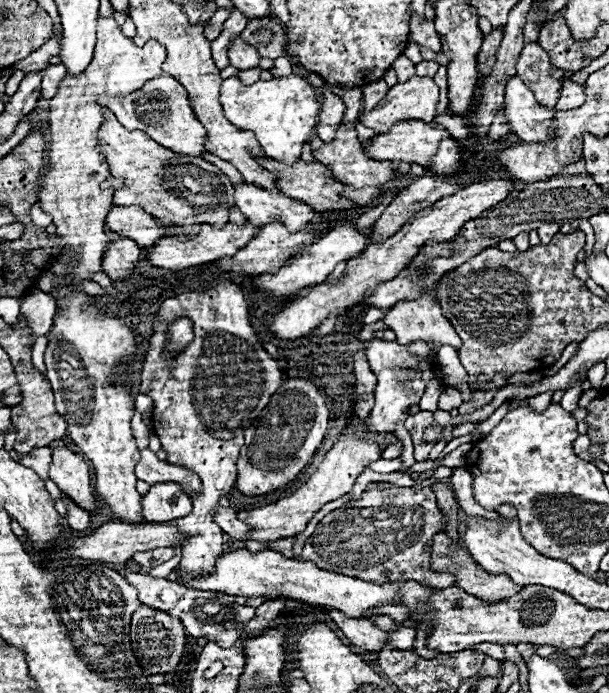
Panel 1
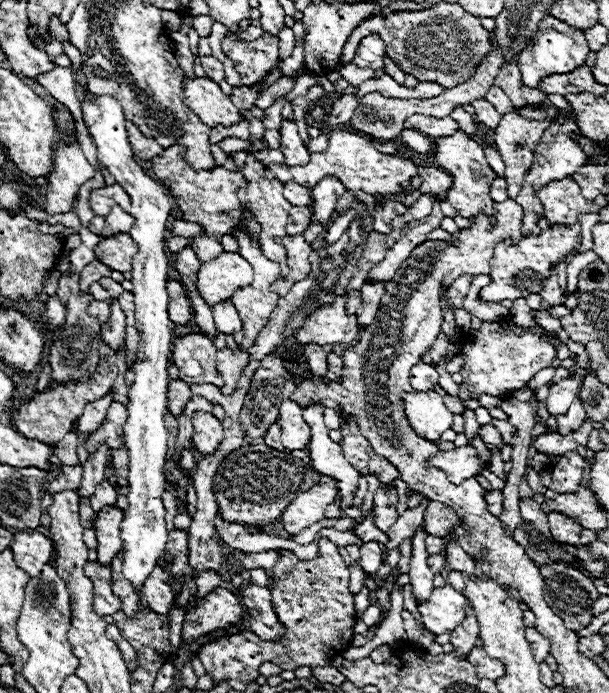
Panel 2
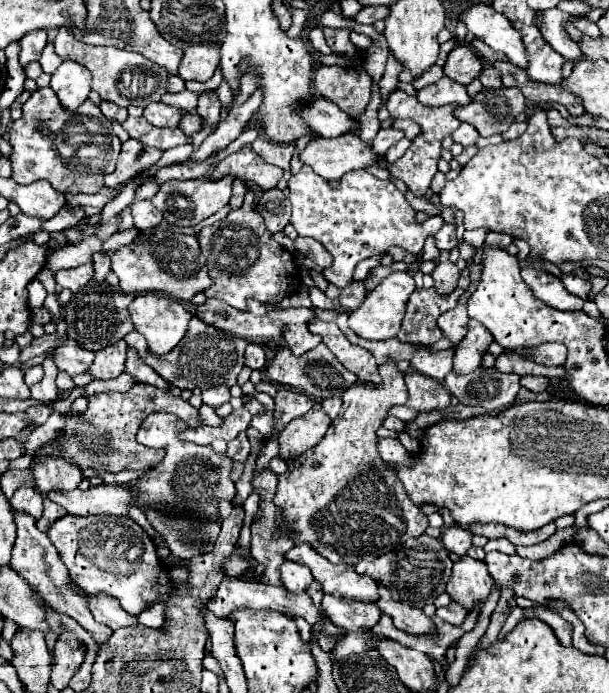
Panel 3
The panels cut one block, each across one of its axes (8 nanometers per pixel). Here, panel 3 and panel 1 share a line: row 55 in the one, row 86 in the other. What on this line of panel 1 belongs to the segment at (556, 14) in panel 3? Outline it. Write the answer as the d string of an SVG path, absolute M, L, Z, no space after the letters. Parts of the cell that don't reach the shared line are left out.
M568 76L562 78L562 88L560 88L560 98L558 98L556 110L572 110L572 108L582 106L582 102L586 102L584 88L580 84L574 84Z

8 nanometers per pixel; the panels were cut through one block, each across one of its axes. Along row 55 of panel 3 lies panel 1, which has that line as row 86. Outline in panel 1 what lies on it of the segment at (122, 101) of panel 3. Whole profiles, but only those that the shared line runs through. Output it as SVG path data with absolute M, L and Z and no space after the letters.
M114 16L108 18L98 18L98 42L94 48L94 56L92 62L86 66L86 70L82 70L80 74L66 74L62 78L62 82L58 84L58 94L50 100L50 132L52 132L52 142L50 142L50 152L48 152L48 172L44 172L42 178L42 190L40 190L40 204L44 208L44 212L48 212L54 218L56 224L56 234L62 238L62 246L66 246L68 250L64 250L58 256L58 262L66 262L70 260L72 254L82 254L78 268L68 274L68 280L62 282L70 282L70 278L74 280L90 280L90 272L100 272L100 258L106 250L106 244L110 242L106 230L104 230L104 220L106 214L112 206L112 198L110 192L102 192L100 184L104 180L110 178L110 170L106 164L106 158L96 150L98 140L96 140L96 132L102 124L102 112L100 112L100 104L96 102L96 96L124 96L130 94L132 90L140 90L144 86L146 80L156 78L162 74L162 62L166 60L166 48L158 42L148 42L144 48L138 48L132 38L126 38L122 34L122 28L116 24Z

